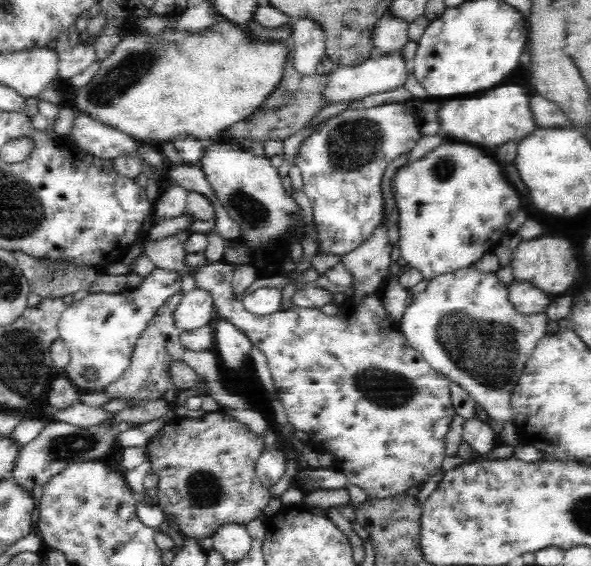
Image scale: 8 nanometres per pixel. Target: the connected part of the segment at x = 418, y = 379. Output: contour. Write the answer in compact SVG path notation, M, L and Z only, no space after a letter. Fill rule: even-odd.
M409 151L397 155L384 171L381 181L383 194L383 221L377 225L373 235L359 247L342 256L342 262L353 276L354 291L352 303L334 316L327 317L319 308L292 307L278 310L269 316L255 316L245 310L242 301L235 299L232 293L234 266L225 261L216 261L201 268L191 267L186 262L184 243L177 234L153 241L144 239L141 246L144 254L159 269L175 270L179 277L191 275L195 287L207 291L214 302L216 317L235 325L255 347L258 347L269 363L269 370L278 389L280 401L286 411L288 423L293 431L302 431L309 436L307 444L319 453L330 453L337 461L336 467L345 474L349 484L353 484L369 498L388 498L405 493L413 485L422 485L437 475L446 456L447 433L456 411L450 398L451 379L434 371L406 338L389 320L381 304L381 289L388 277L391 263L391 251L394 245L389 241L387 232L391 225L397 224L397 204L393 197L391 181L395 172L407 164Z

